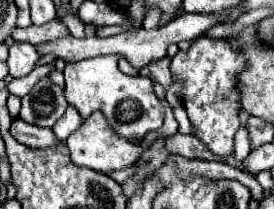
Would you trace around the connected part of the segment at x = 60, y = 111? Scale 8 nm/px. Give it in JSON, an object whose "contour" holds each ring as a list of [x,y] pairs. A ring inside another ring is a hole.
{"contour":[[[50,75],[42,77],[28,95],[22,97],[20,119],[38,127],[52,127],[66,111],[64,89],[56,85]]]}

